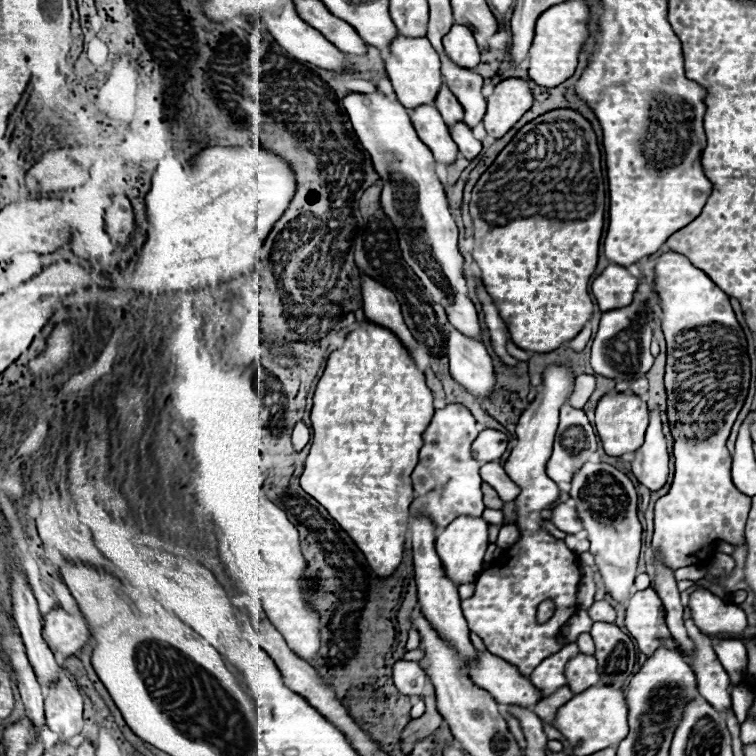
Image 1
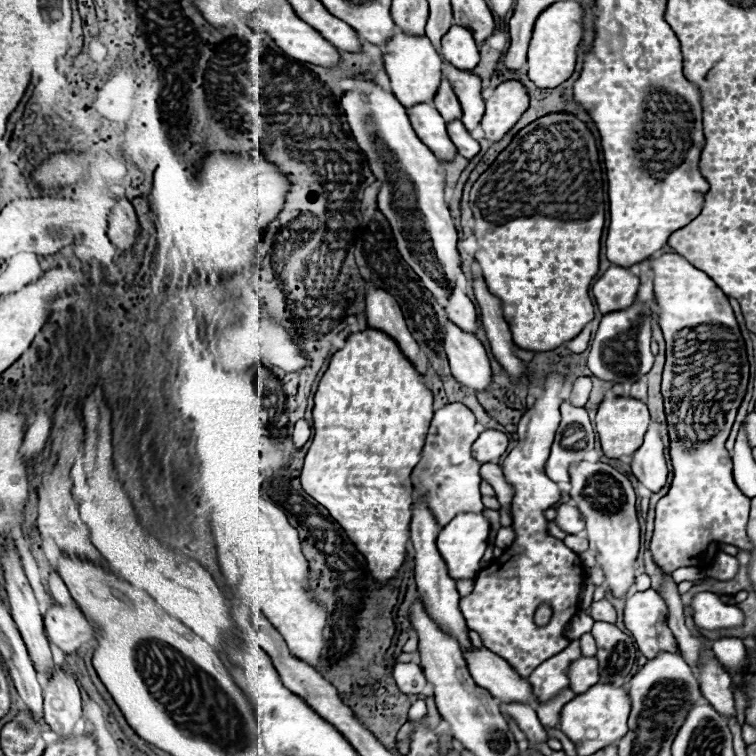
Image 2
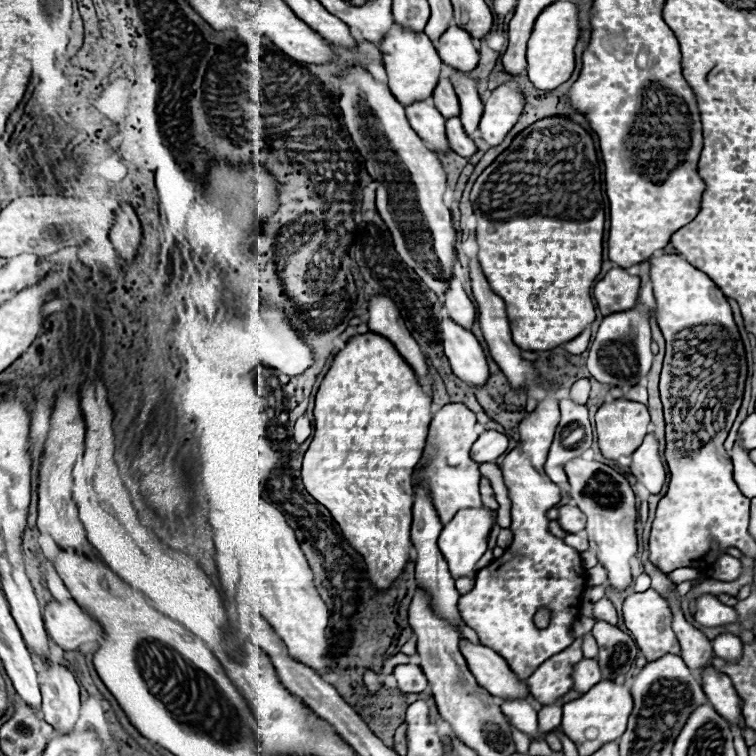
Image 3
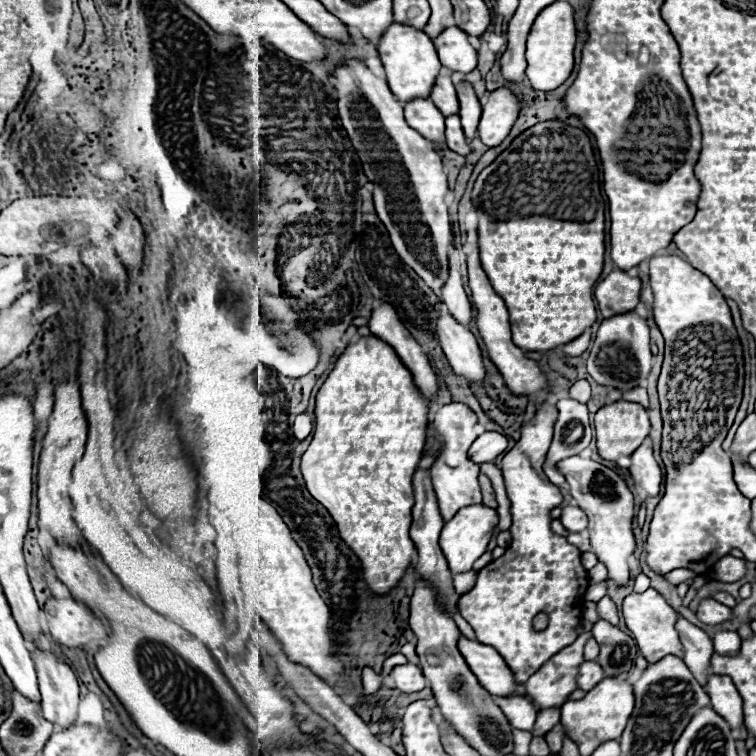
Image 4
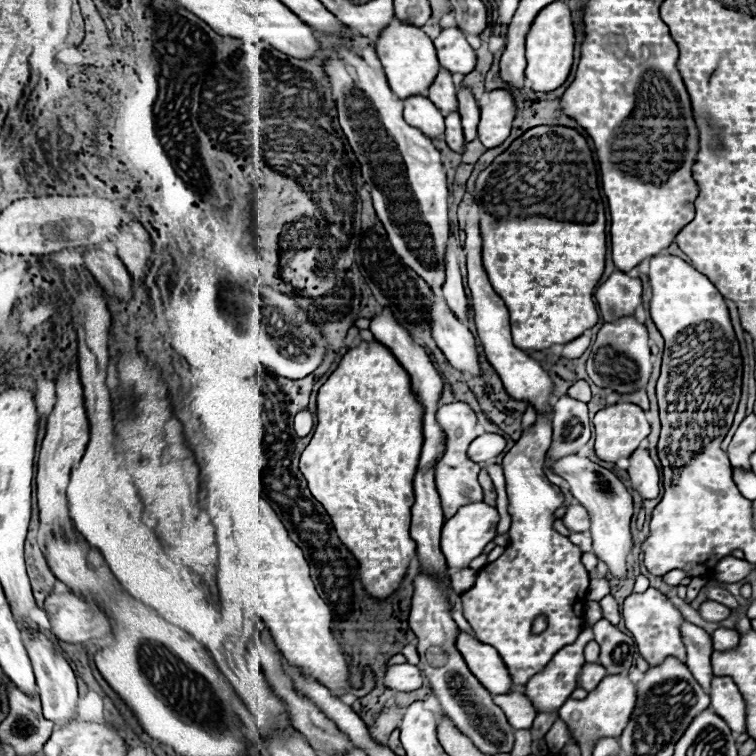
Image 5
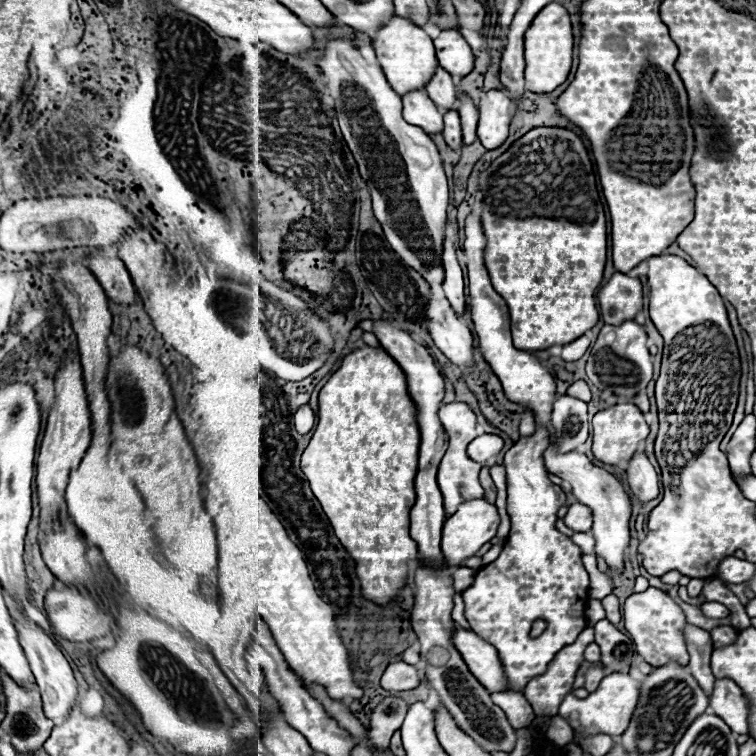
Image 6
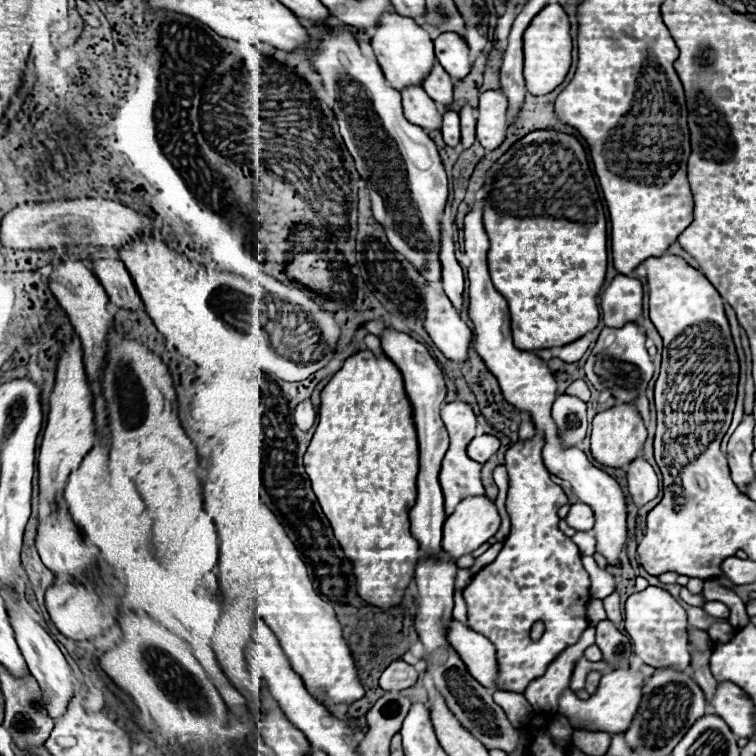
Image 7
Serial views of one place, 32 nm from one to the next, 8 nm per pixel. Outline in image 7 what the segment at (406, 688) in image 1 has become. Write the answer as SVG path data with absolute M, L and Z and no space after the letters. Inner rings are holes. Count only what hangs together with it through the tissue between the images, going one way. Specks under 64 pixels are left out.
M394 660L380 676L380 686L384 690L406 690L414 686L418 680L418 670L404 662L404 660Z

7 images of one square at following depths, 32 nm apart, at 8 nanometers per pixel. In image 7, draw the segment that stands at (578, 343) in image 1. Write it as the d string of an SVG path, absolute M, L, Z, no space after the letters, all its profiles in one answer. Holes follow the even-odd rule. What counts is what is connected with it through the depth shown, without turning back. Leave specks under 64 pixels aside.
M582 336L582 338L574 340L572 344L562 346L562 348L560 348L560 352L558 352L558 358L560 358L560 360L564 360L564 362L576 362L576 360L580 360L580 358L584 356L584 352L588 350L588 346L590 346L588 338L586 338L586 336Z

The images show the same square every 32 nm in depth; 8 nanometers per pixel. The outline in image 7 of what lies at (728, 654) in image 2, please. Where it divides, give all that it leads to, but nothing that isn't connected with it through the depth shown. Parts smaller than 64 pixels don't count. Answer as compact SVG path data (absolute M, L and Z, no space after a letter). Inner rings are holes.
M714 622L710 628L708 628L708 634L710 634L710 638L716 642L716 644L724 644L724 642L728 642L732 636L734 636L734 628L730 626L730 624L726 624L726 622Z

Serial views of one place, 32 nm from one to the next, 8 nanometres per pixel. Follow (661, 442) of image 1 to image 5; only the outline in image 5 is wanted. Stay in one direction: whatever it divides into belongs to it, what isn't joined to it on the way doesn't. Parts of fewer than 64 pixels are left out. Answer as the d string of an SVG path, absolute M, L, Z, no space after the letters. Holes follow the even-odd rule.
M638 448L630 456L628 478L630 478L632 488L640 494L642 500L652 500L652 498L658 496L658 492L660 492L660 474L658 474L658 468L652 462L646 448Z

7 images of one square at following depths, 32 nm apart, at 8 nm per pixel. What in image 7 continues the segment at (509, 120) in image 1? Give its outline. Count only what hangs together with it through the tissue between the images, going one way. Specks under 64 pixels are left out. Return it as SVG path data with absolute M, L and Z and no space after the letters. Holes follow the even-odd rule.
M488 90L480 96L476 140L486 150L494 150L502 144L502 140L506 136L506 128L508 128L506 110L508 110L508 100L502 92Z

